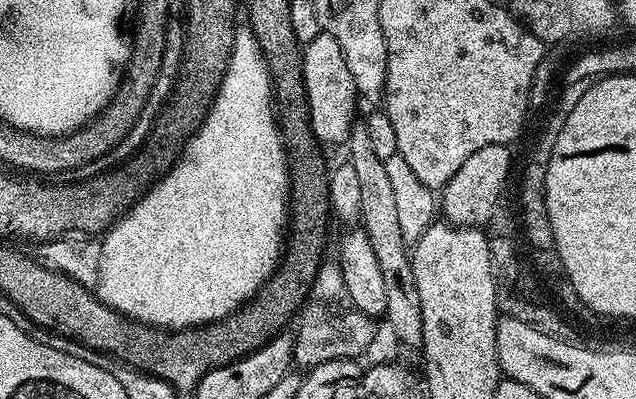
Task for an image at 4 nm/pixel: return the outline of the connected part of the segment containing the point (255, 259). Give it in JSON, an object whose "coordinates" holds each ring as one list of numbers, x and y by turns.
{"coordinates":[[242,24,234,31,234,47,226,75,218,89,218,95,210,105,202,126,186,144,182,157,175,162,164,177,159,178,121,220,110,227,101,239,102,255,100,256,99,278,96,293,103,302,113,310,119,310,127,318,135,322,146,322,150,326,163,328,185,328,188,326,205,326,208,322,216,322,233,314,242,303,249,300,256,291,265,284,266,279,274,273,280,261,280,247,284,242,284,231,288,226,288,167,286,151,282,149,282,135,278,129,274,113,274,99,270,84,270,73,266,67,264,56,260,52,260,44,256,44,256,36,249,25]]}

